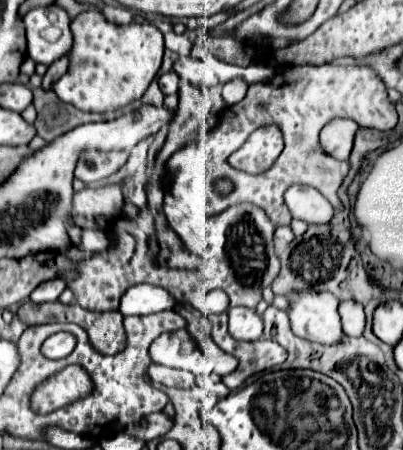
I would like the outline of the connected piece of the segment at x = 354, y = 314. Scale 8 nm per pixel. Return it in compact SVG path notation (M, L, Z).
M353 300L339 302L339 314L341 314L341 326L347 336L361 336L363 334L365 314L363 314L361 304L357 304Z

